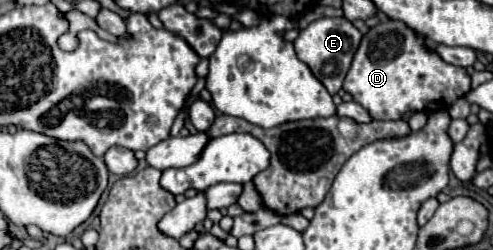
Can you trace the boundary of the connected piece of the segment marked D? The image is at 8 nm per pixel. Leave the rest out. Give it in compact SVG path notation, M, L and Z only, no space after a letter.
M381 19L379 25L371 27L363 35L361 45L359 45L359 49L353 57L351 69L349 69L349 73L343 81L343 89L347 93L351 93L353 101L363 105L373 119L389 121L389 119L399 119L403 113L445 111L445 109L451 107L453 101L467 95L469 83L471 83L471 79L469 79L469 75L465 73L463 67L455 67L455 65L441 61L435 53L429 51L423 37L415 37L415 33L411 33L411 29L407 29L407 25L403 25L401 21Z

